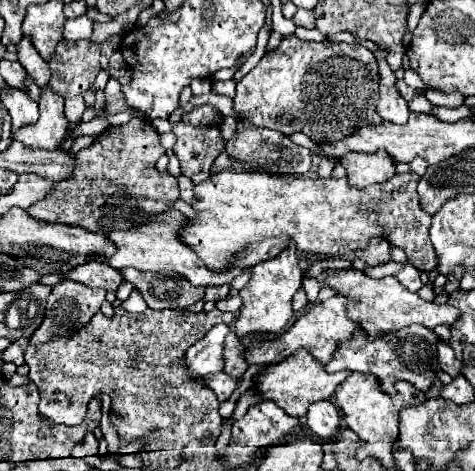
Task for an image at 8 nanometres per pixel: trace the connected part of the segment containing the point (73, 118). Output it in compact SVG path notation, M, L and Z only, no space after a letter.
M63 40L63 44L59 46L59 52L55 52L55 56L49 62L49 68L51 68L49 88L63 96L63 100L65 100L65 116L67 116L67 120L71 124L79 124L81 114L85 112L85 98L83 98L83 94L93 90L95 76L101 70L99 56L101 56L101 46L91 42L91 40L75 40L75 42Z

